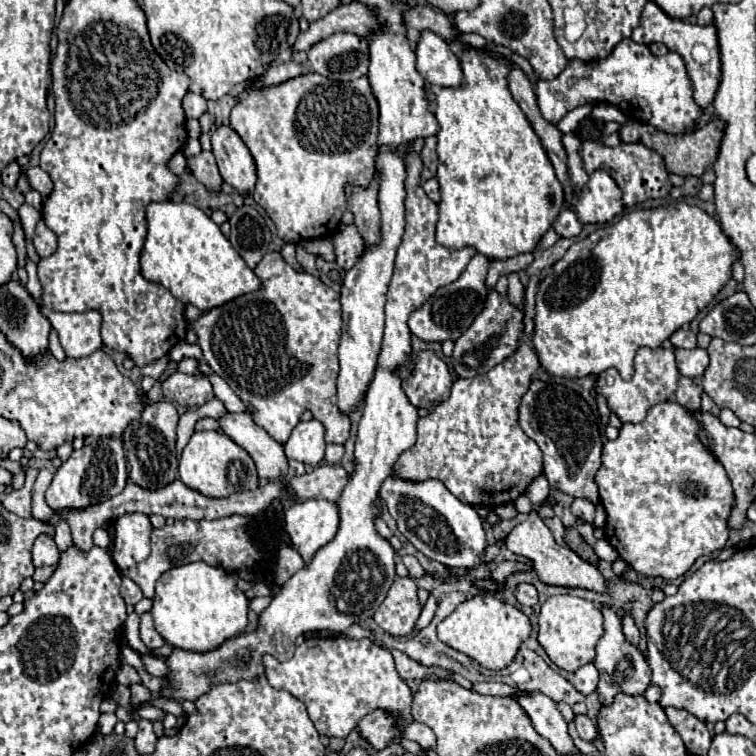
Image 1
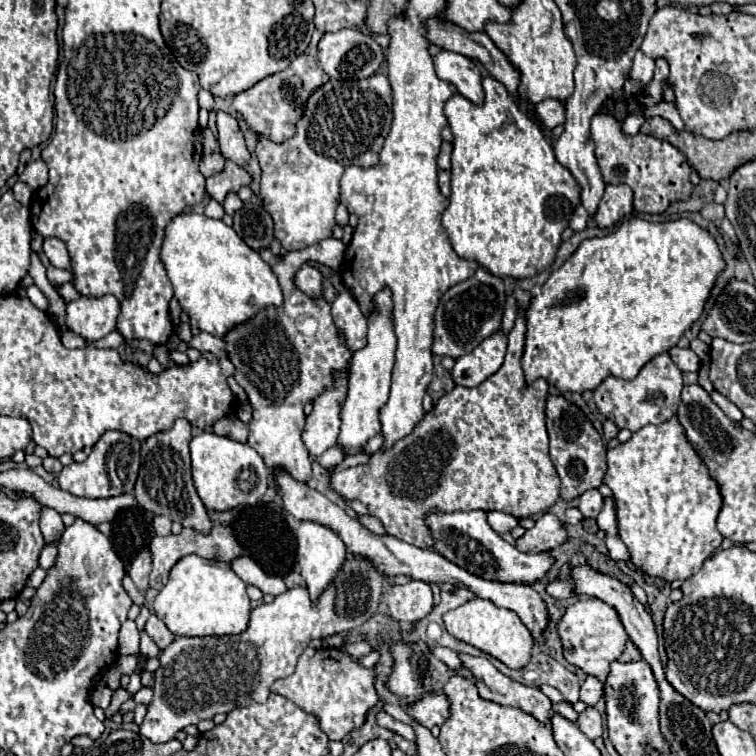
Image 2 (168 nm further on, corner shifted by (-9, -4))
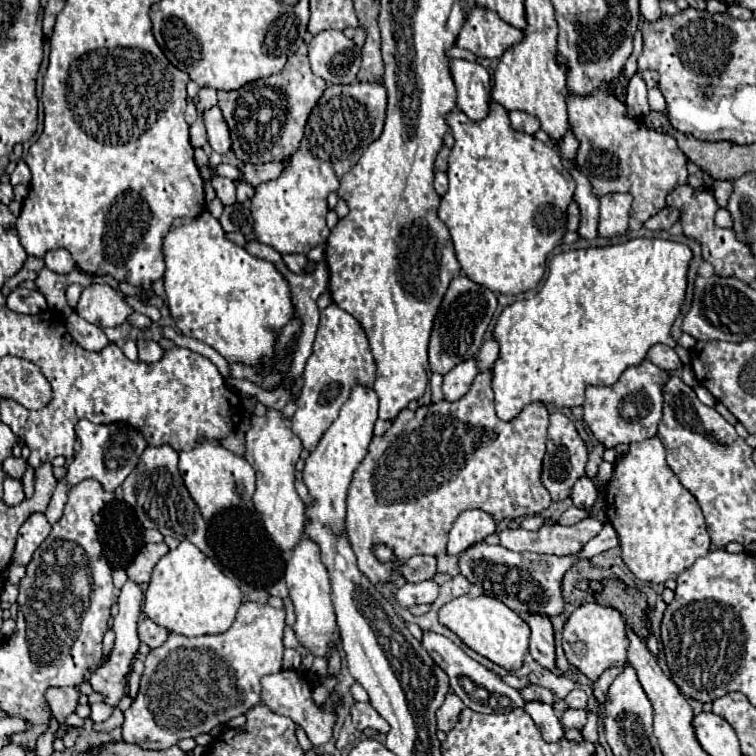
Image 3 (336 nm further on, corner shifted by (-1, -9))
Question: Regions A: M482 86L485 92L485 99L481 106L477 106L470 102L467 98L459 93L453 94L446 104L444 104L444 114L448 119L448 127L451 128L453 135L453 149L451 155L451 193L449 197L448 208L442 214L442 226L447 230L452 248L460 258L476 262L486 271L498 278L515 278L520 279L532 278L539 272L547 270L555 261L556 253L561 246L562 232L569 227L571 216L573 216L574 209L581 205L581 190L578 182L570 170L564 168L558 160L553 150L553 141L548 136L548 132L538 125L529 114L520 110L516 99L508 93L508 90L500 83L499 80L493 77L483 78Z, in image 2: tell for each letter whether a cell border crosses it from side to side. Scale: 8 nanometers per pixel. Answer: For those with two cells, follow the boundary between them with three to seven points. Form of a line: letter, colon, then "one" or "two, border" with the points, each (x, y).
A: one

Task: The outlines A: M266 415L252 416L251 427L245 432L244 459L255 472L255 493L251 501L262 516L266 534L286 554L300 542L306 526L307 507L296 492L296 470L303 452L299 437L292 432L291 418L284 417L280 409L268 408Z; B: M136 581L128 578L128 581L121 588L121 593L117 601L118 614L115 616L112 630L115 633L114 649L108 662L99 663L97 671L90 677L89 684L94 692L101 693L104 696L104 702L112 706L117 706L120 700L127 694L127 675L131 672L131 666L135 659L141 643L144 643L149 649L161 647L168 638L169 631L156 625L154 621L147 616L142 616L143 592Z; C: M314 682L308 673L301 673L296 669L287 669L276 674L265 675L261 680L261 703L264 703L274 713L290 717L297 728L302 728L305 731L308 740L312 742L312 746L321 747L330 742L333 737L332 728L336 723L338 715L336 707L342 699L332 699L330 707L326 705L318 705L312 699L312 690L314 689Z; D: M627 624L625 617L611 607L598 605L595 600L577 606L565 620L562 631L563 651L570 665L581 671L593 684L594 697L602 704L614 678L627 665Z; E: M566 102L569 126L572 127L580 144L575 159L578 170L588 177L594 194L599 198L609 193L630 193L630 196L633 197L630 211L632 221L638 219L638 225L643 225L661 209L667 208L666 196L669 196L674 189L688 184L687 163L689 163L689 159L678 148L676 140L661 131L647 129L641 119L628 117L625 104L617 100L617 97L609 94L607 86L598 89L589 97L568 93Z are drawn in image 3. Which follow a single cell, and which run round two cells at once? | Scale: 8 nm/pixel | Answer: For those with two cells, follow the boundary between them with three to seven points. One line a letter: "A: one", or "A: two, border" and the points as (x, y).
A: one
B: two, border (142, 616), (136, 623), (136, 634), (141, 642)
C: one
D: two, border (624, 666), (609, 666), (592, 683)
E: one

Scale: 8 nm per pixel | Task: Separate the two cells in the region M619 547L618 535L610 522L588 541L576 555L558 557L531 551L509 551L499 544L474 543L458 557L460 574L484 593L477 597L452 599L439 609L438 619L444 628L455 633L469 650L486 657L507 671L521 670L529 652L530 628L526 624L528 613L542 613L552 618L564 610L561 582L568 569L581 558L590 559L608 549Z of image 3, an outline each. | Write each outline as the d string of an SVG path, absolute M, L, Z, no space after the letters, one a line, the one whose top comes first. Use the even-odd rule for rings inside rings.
M604 522L602 530L588 541L582 551L576 555L558 557L531 551L509 551L499 544L474 543L458 557L460 574L472 585L480 587L484 595L502 602L525 618L528 613L542 613L552 618L564 610L561 582L568 569L581 558L590 559L608 549L619 547L618 535L610 522Z
M466 594L441 607L438 619L441 625L455 633L469 650L486 657L507 671L516 673L521 670L526 653L529 652L530 628L525 618L502 602L484 594L477 597L469 597Z

